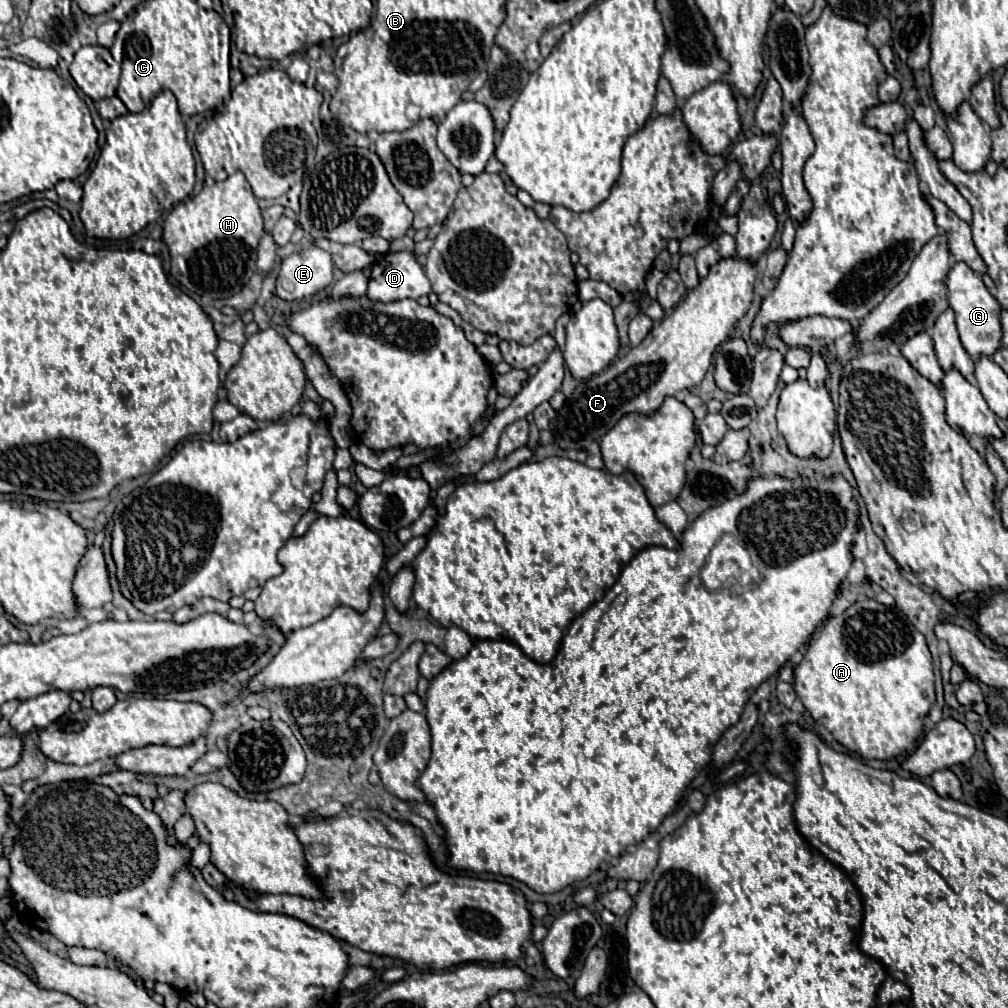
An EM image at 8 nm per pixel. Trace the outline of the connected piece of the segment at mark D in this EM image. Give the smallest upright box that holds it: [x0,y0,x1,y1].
[367,253,431,301]

